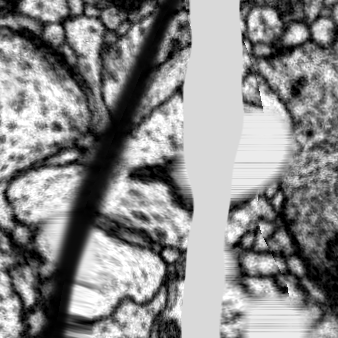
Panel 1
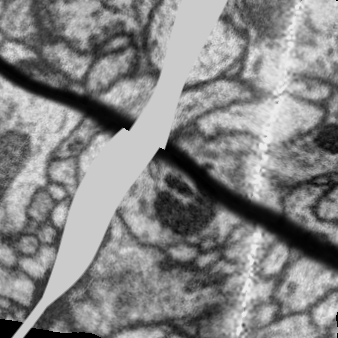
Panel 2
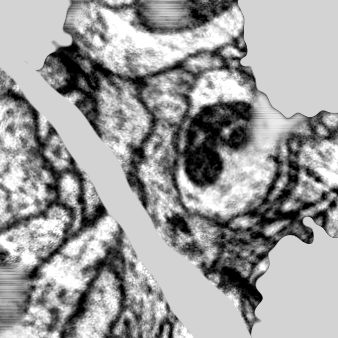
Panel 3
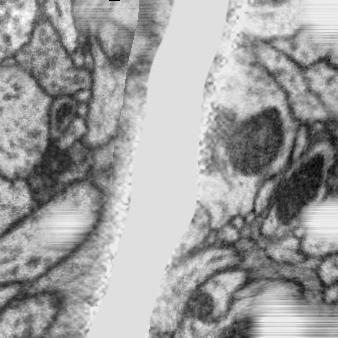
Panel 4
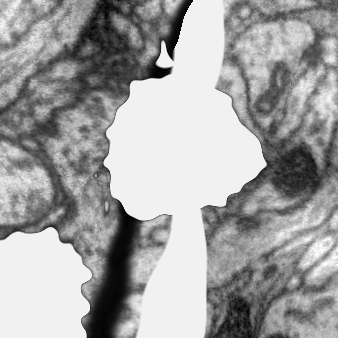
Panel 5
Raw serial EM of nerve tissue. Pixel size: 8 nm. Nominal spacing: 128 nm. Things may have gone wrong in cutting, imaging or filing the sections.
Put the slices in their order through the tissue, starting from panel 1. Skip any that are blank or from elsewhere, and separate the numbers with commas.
1, 2, 3, 4, 5

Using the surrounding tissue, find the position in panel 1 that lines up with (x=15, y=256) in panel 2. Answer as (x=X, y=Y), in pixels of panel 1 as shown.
(x=324, y=14)

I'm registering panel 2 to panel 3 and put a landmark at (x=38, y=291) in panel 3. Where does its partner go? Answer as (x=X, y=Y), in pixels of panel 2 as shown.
(x=269, y=50)

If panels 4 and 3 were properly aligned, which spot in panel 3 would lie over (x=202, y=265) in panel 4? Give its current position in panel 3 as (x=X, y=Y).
(x=247, y=261)

